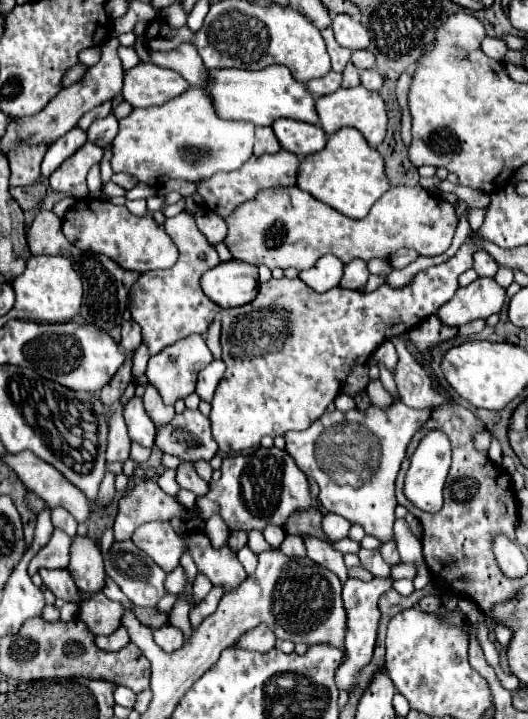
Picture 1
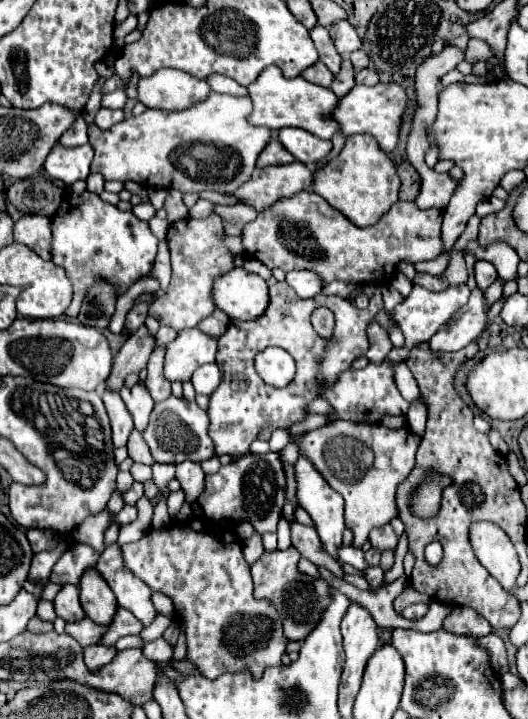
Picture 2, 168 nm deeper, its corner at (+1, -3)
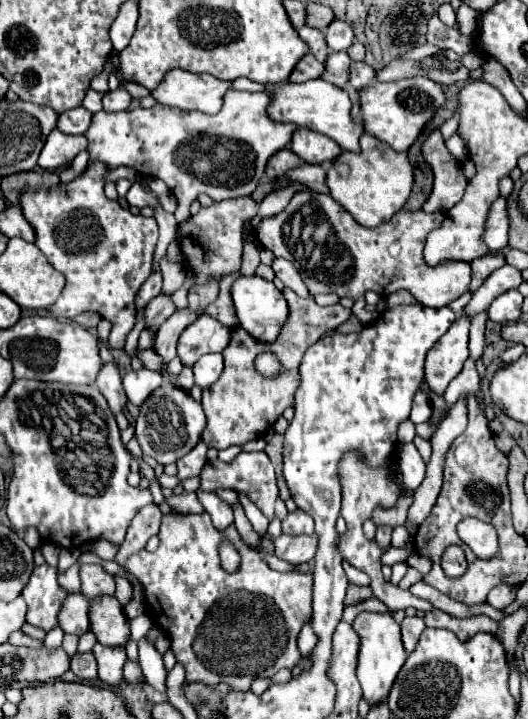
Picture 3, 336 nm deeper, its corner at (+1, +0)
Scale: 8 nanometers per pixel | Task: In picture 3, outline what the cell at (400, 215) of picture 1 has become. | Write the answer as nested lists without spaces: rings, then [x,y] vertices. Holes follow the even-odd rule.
[[[300,191],[282,213],[260,221],[256,239],[276,257],[284,257],[296,267],[300,265],[298,271],[304,277],[310,295],[336,293],[340,297],[352,297],[356,301],[354,317],[366,325],[378,316],[378,313],[364,309],[366,291],[388,297],[398,289],[406,289],[426,307],[444,307],[468,291],[470,267],[430,267],[422,259],[426,235],[440,227],[442,219],[442,213],[402,209],[390,221],[366,229],[330,195]],[[310,207],[314,209],[310,211]]]

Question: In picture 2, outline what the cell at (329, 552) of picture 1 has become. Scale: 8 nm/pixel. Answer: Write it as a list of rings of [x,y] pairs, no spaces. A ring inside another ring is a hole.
[[[290,522],[290,534],[292,534],[292,544],[298,548],[298,552],[304,558],[308,558],[310,562],[314,562],[316,566],[328,568],[338,578],[344,576],[340,564],[334,564],[334,560],[330,560],[330,556],[326,556],[322,552],[320,540],[316,538],[316,532],[314,532],[312,526],[304,526],[304,524],[298,524],[298,522]]]

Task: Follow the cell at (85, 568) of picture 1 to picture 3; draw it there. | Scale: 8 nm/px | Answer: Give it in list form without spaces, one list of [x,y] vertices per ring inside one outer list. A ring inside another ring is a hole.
[[[98,597],[98,601],[90,601],[90,631],[94,631],[94,635],[98,637],[102,645],[126,645],[128,643],[128,635],[130,635],[128,619],[116,597]]]

